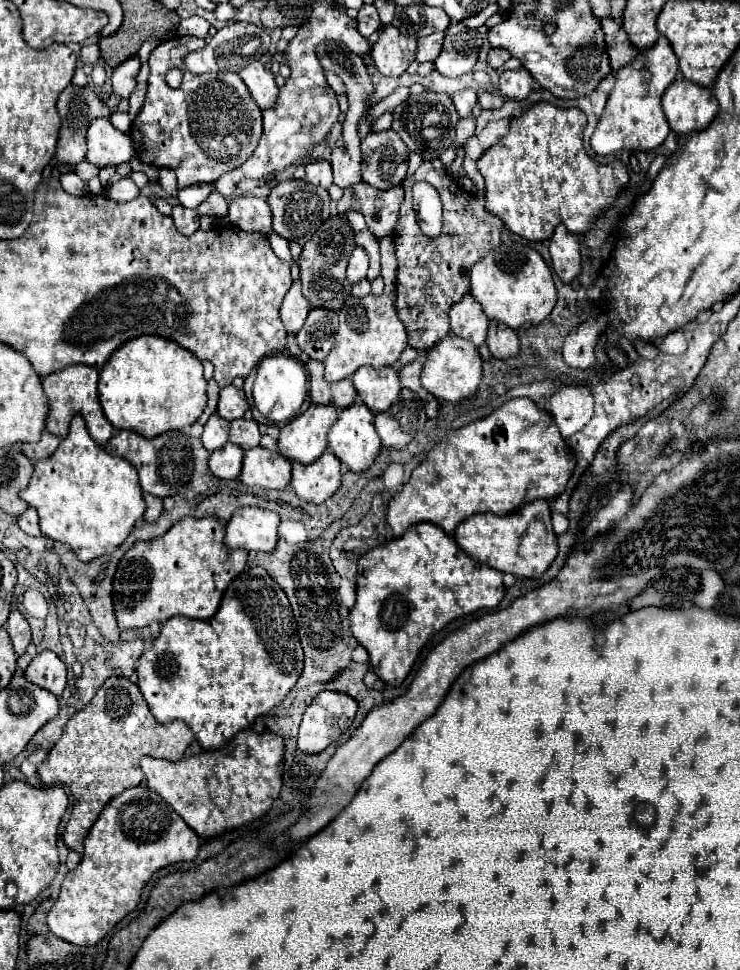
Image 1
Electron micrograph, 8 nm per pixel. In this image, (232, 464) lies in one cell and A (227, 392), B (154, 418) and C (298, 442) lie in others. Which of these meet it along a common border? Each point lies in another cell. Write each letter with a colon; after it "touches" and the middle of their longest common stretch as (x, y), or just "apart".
A: apart
B: apart
C: apart

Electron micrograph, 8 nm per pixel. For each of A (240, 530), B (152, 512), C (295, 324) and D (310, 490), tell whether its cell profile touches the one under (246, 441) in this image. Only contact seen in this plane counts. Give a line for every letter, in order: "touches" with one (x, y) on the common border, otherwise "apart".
A: apart
B: apart
C: apart
D: apart

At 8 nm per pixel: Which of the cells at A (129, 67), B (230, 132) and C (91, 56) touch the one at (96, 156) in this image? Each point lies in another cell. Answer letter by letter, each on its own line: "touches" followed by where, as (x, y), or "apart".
A: apart
B: touches (132, 144)
C: apart

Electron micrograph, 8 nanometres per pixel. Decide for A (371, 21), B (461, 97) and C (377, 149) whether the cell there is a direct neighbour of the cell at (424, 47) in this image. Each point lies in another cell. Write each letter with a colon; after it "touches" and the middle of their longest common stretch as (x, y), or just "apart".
A: apart
B: apart
C: apart

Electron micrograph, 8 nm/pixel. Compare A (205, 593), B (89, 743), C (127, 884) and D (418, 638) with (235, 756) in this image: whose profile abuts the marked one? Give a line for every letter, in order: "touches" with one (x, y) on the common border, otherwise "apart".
A: apart
B: touches (156, 758)
C: touches (174, 810)
D: apart

